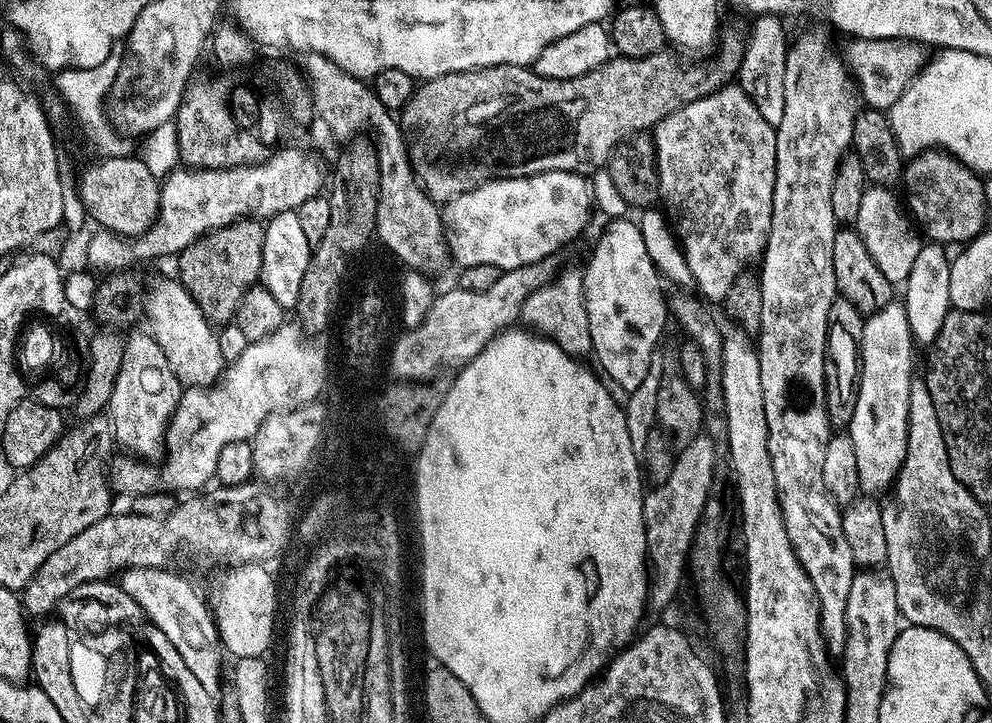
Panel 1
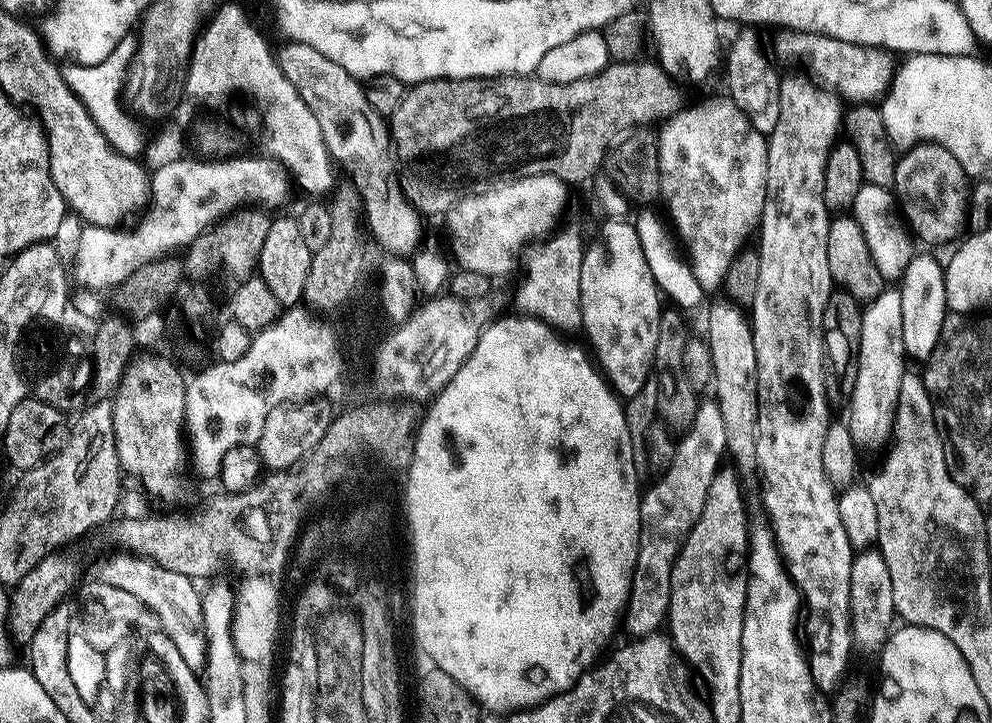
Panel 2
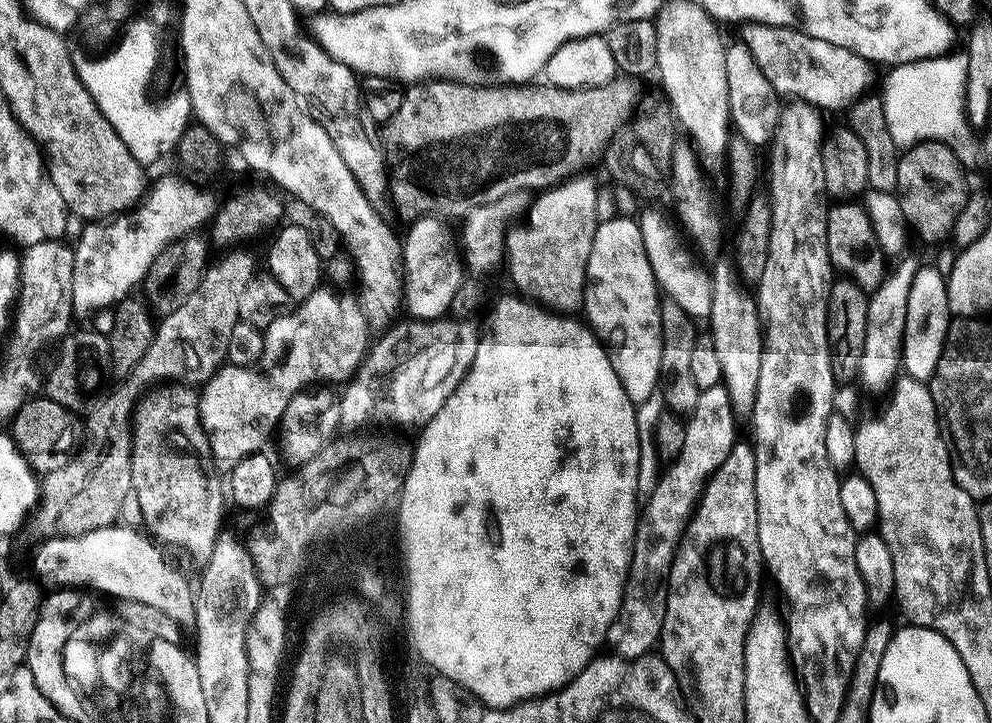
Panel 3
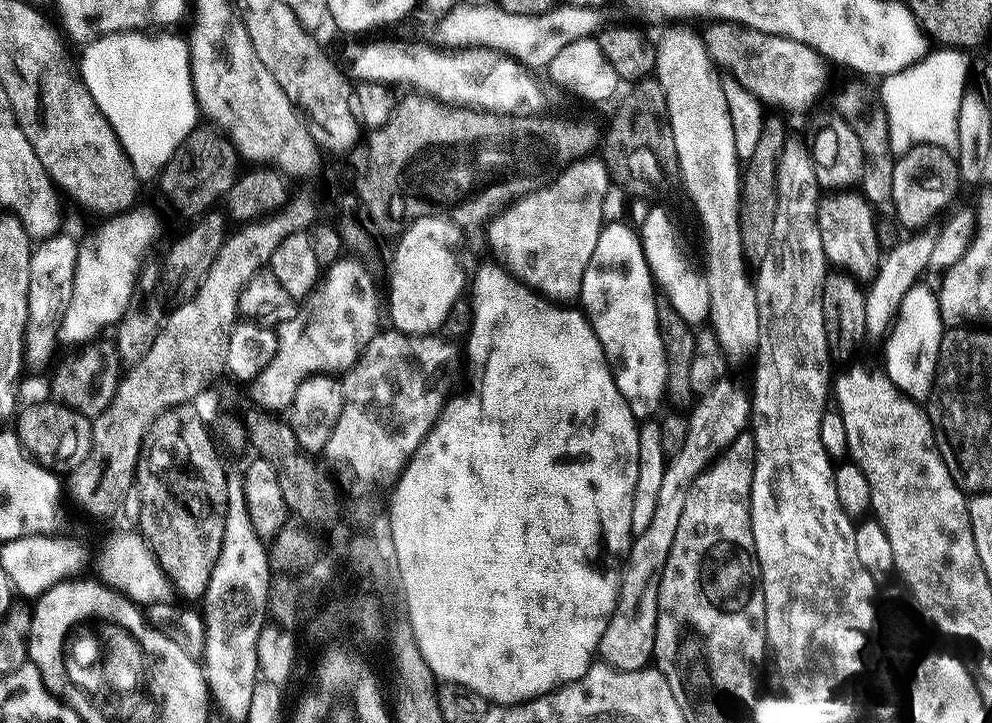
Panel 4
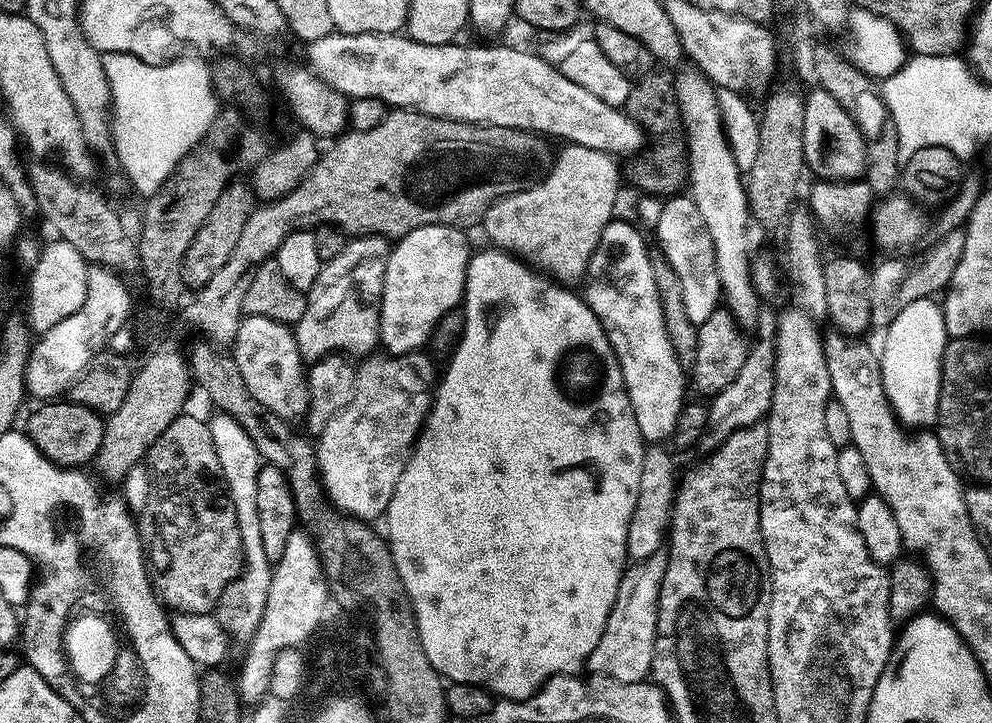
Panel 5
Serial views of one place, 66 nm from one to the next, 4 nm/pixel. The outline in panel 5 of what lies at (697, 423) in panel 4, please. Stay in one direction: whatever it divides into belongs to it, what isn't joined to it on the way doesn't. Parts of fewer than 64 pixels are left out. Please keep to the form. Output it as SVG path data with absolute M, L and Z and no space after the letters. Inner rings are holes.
M771 341L756 344L754 342L749 347L746 361L738 370L734 382L717 392L707 405L708 414L702 434L702 444L705 444L705 449L715 448L734 430L757 423L767 415L769 402L772 400L774 360L775 347ZM655 554L645 560L629 563L620 580L610 618L606 618L606 630L598 638L598 646L588 655L586 665L589 673L608 676L623 684L639 684L649 679L654 658L654 638L656 637L656 607L660 583L666 574L667 557Z

